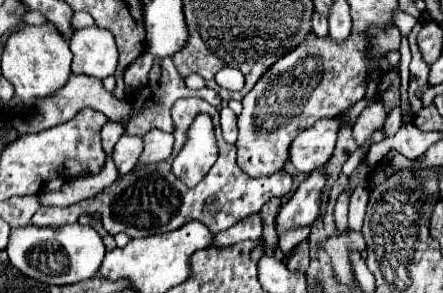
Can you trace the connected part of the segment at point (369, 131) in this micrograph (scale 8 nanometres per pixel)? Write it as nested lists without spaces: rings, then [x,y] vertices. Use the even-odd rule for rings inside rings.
[[[372,101],[366,105],[366,109],[360,113],[360,117],[354,123],[354,139],[358,143],[358,147],[366,147],[368,141],[372,139],[372,135],[384,127],[388,119],[386,107],[382,101]]]

